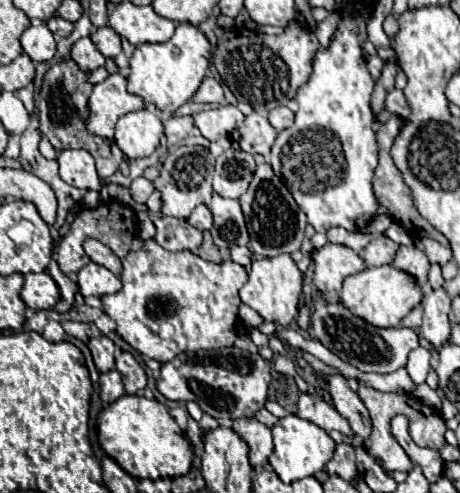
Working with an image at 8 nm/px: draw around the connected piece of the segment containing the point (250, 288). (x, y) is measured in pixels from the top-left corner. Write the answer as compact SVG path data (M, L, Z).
M278 255L274 259L254 259L248 283L240 289L244 305L252 307L264 321L280 327L288 327L296 321L302 297L302 271L296 267L290 255Z

